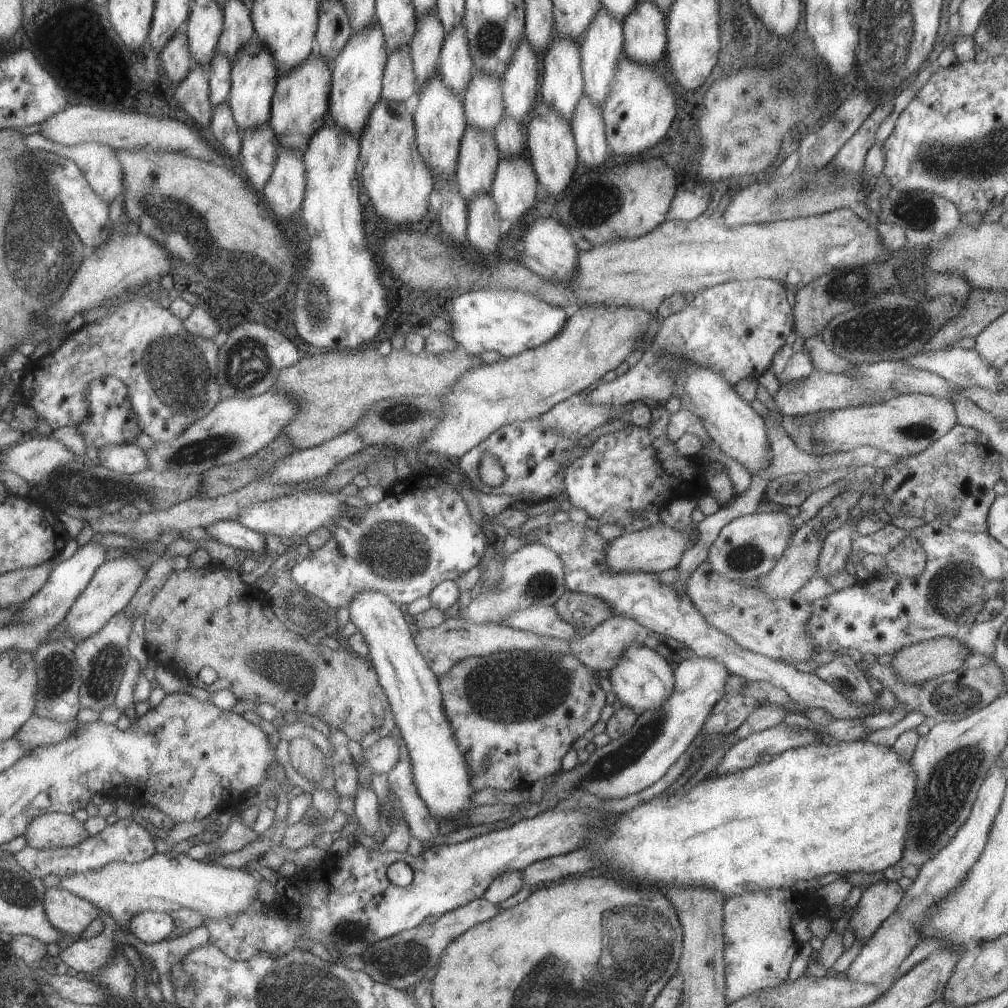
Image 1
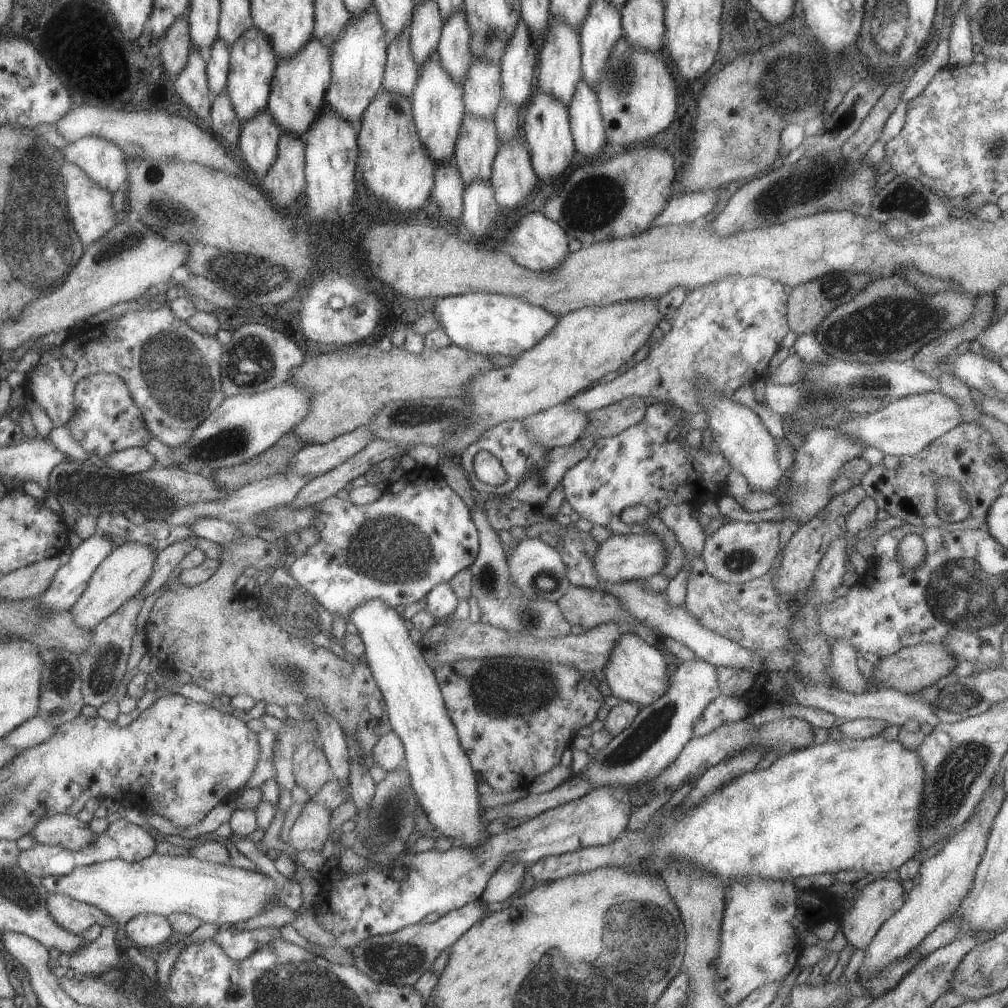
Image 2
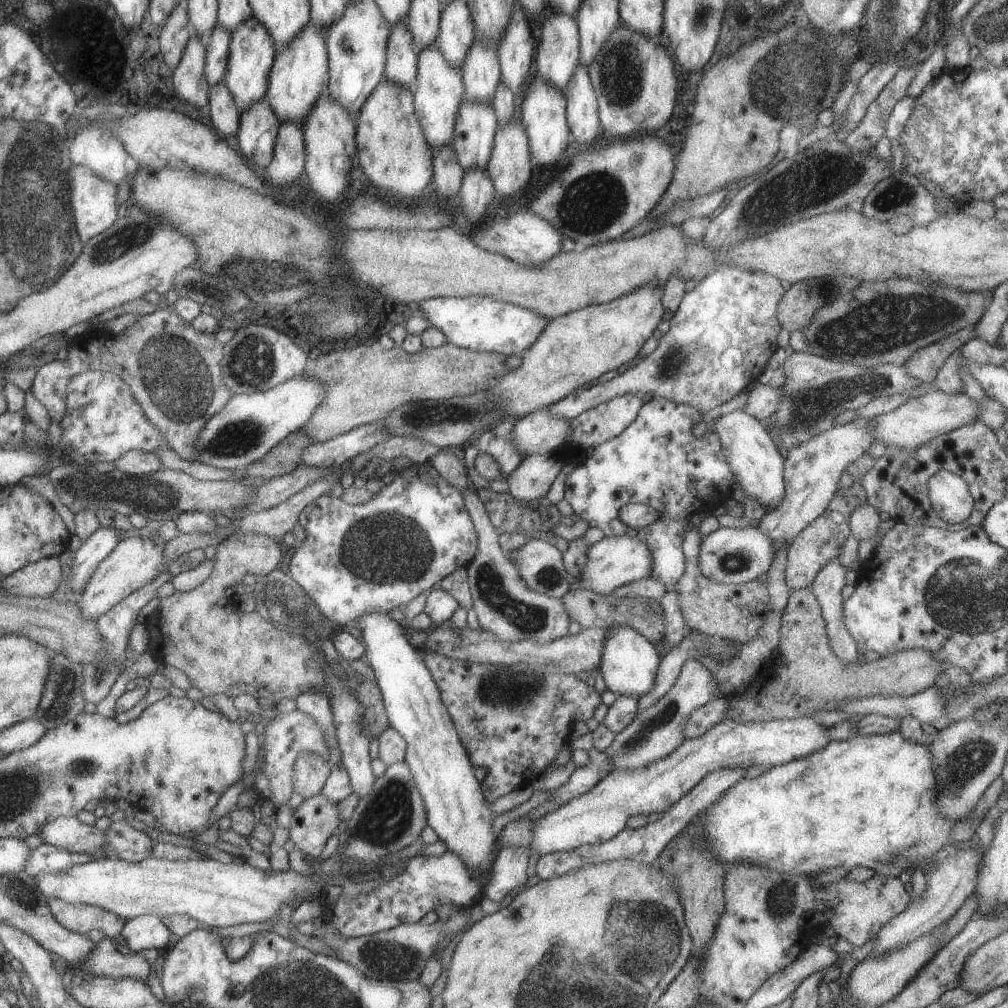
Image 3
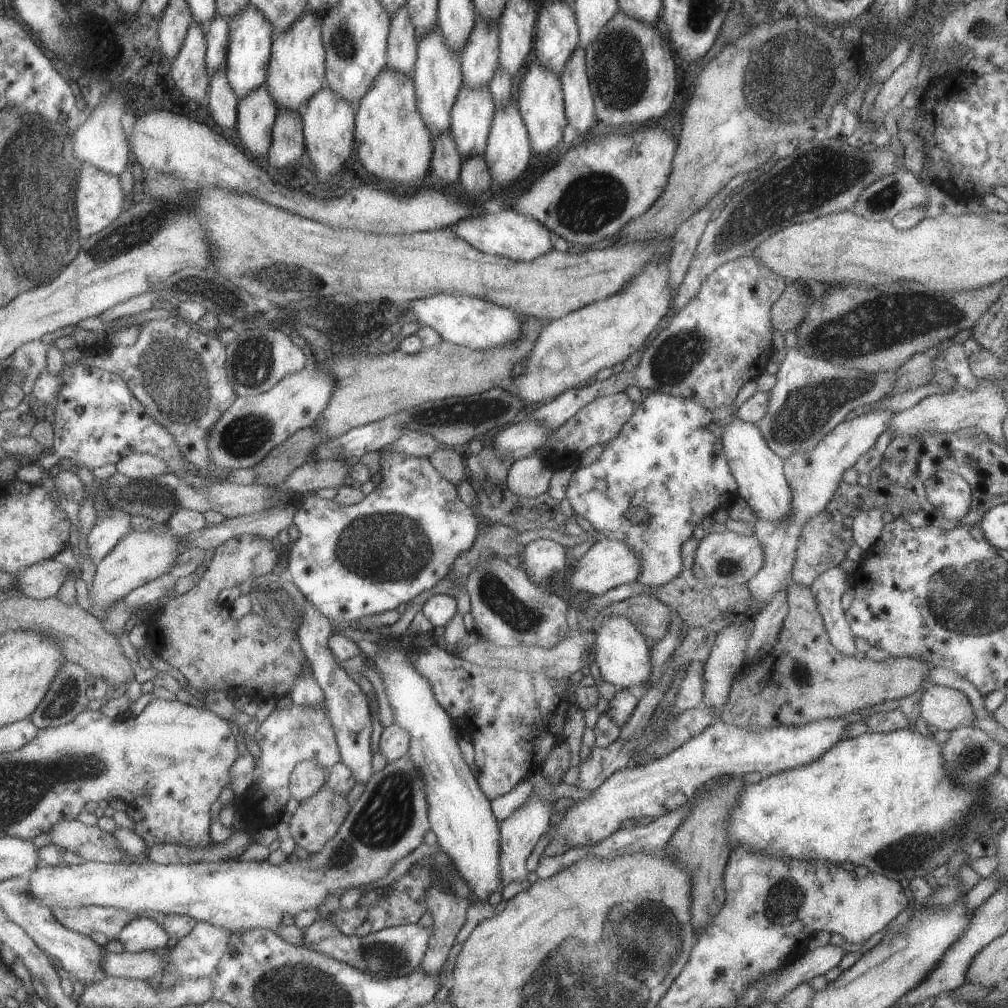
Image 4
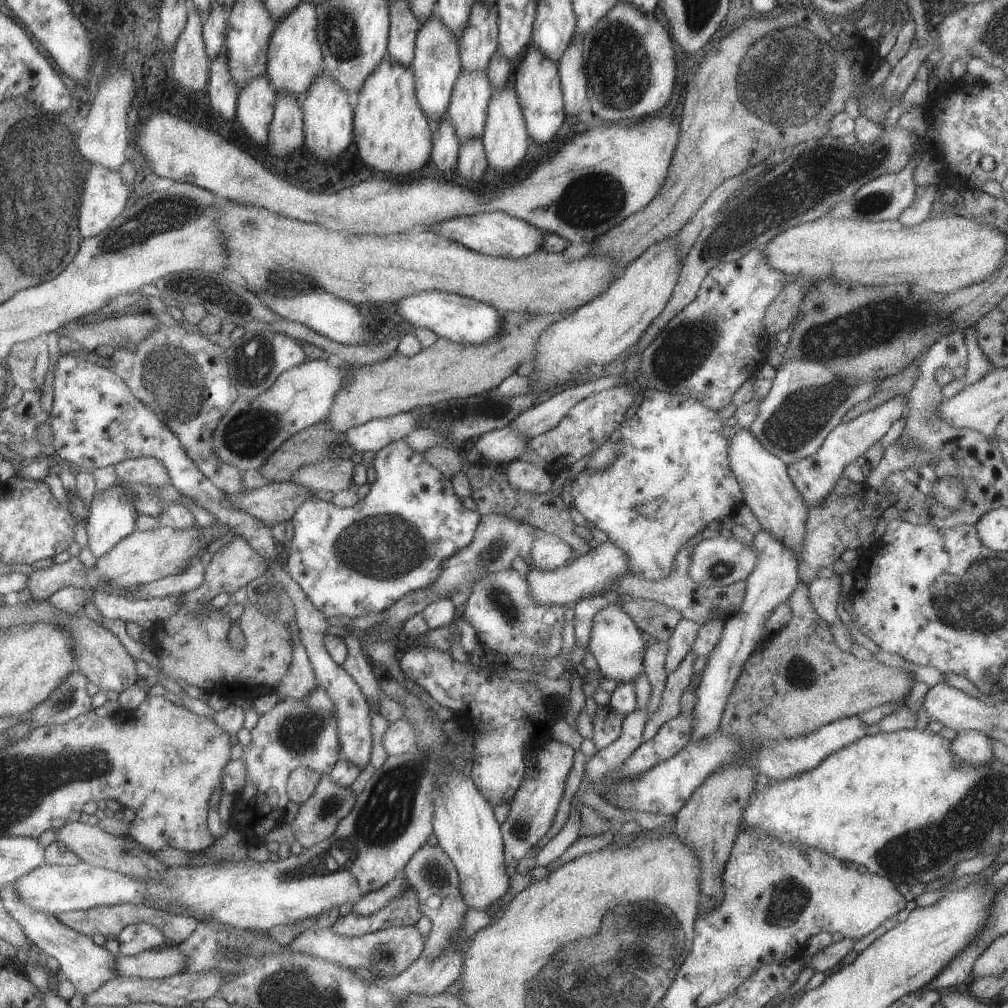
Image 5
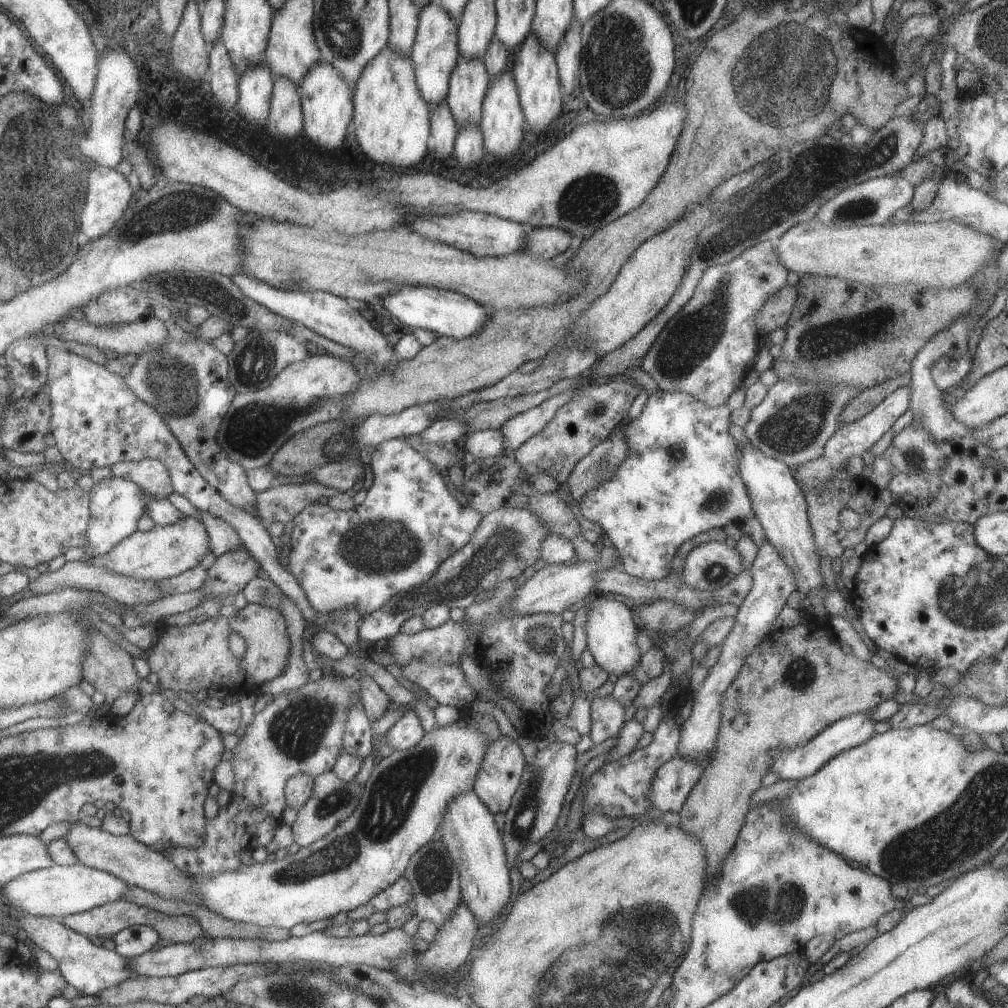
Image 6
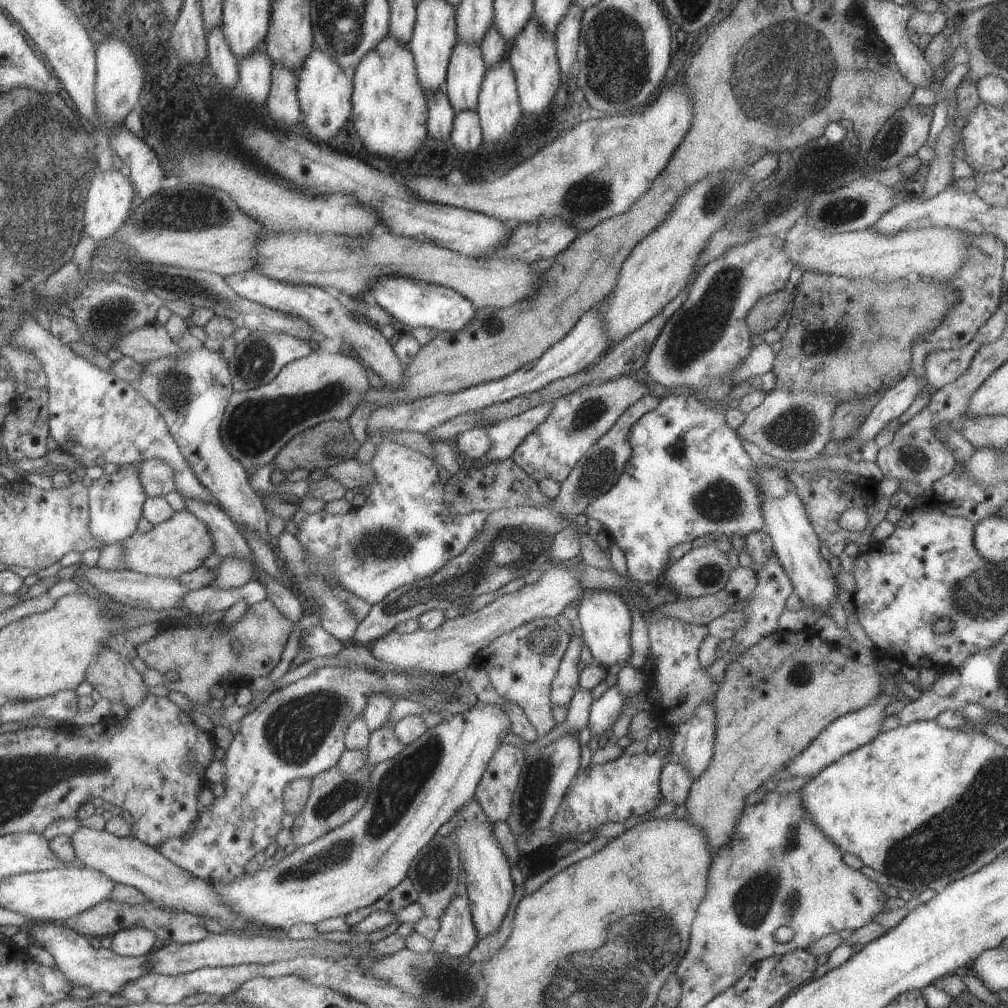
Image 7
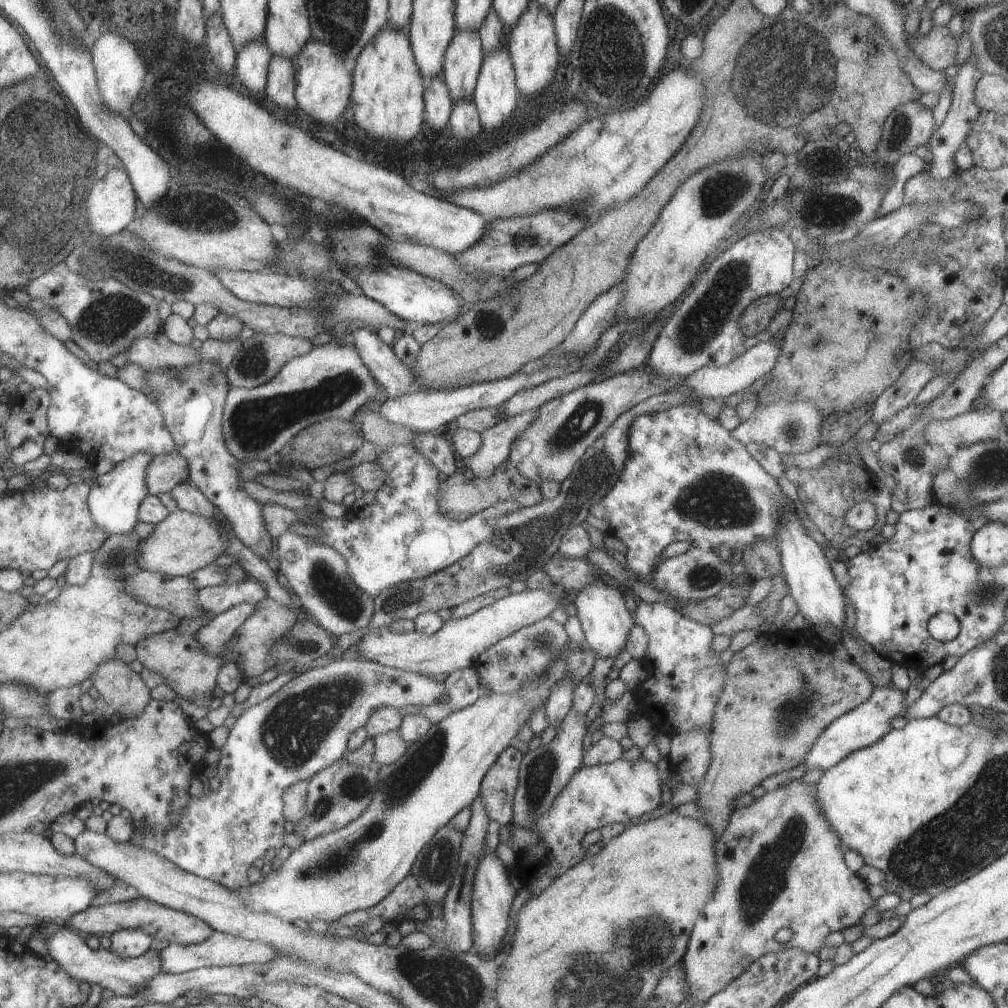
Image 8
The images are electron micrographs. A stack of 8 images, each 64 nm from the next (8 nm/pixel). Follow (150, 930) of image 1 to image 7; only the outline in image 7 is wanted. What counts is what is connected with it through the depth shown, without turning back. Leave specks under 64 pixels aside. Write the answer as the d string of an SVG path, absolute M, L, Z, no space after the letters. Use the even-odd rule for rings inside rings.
M132 927L119 930L111 937L111 950L121 957L139 957L149 953L156 937L145 928Z

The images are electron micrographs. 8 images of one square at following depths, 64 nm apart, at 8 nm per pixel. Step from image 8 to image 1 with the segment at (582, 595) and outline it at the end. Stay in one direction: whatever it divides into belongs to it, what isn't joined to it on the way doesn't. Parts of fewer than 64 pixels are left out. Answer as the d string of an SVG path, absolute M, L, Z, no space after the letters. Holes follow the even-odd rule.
M630 645L621 659L609 670L608 680L612 691L622 706L636 713L657 709L674 692L673 663L667 662L657 652L640 645Z

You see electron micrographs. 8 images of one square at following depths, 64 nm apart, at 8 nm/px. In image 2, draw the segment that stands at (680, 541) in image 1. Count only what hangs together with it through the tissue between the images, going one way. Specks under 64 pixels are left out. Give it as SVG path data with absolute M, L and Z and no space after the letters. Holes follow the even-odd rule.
M653 534L611 535L598 544L593 556L593 570L601 584L619 584L641 580L658 573L665 564L665 550L661 540Z

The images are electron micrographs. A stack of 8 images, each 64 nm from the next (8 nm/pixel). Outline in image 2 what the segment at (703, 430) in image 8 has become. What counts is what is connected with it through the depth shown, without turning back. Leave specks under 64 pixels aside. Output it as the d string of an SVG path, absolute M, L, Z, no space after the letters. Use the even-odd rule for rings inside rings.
M646 401L645 412L637 424L629 426L619 434L594 441L587 451L587 456L568 468L560 480L564 500L579 518L589 520L593 526L609 530L612 535L657 536L665 550L665 564L659 572L665 574L669 580L677 575L685 556L673 530L661 522L658 512L671 504L690 503L695 500L699 502L706 496L716 499L724 495L725 478L730 469L713 438L709 450L705 451L701 444L698 447L684 444L683 433L669 437L669 433L675 428L675 422L685 413L677 406L665 402ZM635 504L647 506L651 516L643 524L627 526L619 520L619 512Z

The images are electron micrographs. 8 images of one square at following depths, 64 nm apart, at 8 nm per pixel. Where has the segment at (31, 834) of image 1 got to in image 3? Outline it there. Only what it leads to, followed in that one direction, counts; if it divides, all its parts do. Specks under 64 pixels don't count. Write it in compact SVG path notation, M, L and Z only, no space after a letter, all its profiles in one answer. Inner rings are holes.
M58 816L39 830L43 843L56 846L70 853L89 854L95 859L105 859L103 844L105 834L94 825L79 822L77 817Z

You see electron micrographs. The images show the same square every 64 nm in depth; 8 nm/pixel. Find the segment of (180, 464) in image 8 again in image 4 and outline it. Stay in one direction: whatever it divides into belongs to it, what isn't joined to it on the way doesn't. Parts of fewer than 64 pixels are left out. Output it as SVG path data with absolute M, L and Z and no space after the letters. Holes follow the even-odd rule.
M145 453L129 454L116 462L116 472L131 480L151 480L167 472L166 464L158 456Z

